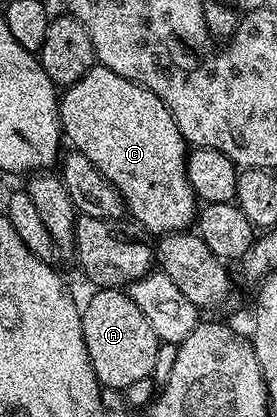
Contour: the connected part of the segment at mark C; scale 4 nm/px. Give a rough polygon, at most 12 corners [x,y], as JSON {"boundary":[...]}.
{"boundary":[[95,64],[58,103],[65,140],[147,234],[200,202],[152,91]]}

